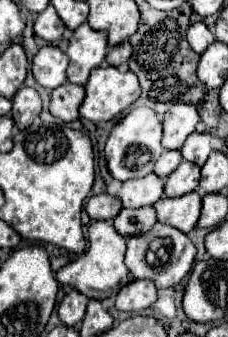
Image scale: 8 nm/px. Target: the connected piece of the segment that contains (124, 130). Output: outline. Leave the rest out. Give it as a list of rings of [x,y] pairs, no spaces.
[[[134,108],[128,112],[110,132],[104,154],[108,162],[108,170],[116,180],[130,180],[130,178],[140,178],[152,172],[156,160],[162,154],[162,122],[158,120],[156,112],[150,108]]]

